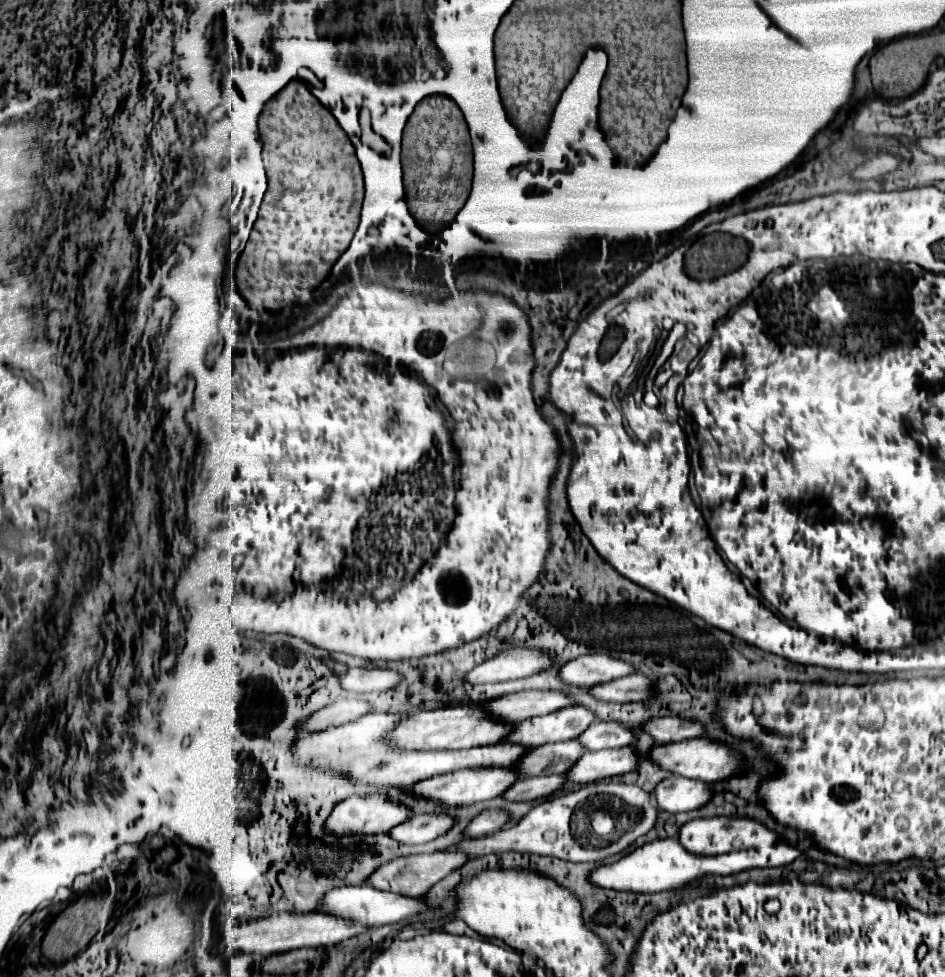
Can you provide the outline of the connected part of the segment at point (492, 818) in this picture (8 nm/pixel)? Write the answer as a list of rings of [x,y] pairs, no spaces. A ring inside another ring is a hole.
[[[487,810],[481,812],[477,818],[473,818],[467,828],[463,830],[463,836],[467,838],[479,838],[479,836],[487,836],[491,832],[497,832],[503,828],[503,824],[509,820],[505,810]]]

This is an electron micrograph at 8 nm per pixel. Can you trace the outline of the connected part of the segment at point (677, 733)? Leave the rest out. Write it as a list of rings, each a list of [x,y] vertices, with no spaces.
[[[663,716],[663,718],[649,718],[643,726],[643,732],[647,732],[657,744],[659,742],[675,742],[675,740],[683,740],[683,738],[695,738],[703,734],[703,726],[691,720],[683,720],[683,718],[671,718],[671,716]]]

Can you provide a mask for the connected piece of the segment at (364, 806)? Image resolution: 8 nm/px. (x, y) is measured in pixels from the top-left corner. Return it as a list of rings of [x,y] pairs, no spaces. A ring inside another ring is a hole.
[[[369,792],[367,796],[351,796],[343,802],[339,802],[333,812],[329,814],[327,822],[325,822],[325,830],[327,834],[335,836],[335,838],[343,838],[343,836],[375,836],[375,834],[385,834],[389,832],[395,824],[405,822],[411,816],[409,808],[399,806],[397,802],[391,802],[385,794],[379,792]]]

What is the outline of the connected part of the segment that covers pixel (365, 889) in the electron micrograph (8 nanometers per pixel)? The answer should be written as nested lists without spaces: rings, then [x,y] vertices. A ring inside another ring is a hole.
[[[341,886],[341,888],[333,888],[319,900],[319,908],[317,908],[317,912],[331,914],[331,916],[341,918],[341,920],[357,922],[357,924],[365,926],[367,930],[379,928],[379,926],[385,926],[385,924],[393,924],[393,922],[401,922],[401,920],[411,918],[413,914],[419,914],[423,910],[427,910],[427,908],[421,902],[421,898],[397,896],[393,892],[379,892],[379,890],[371,888],[371,886]]]

